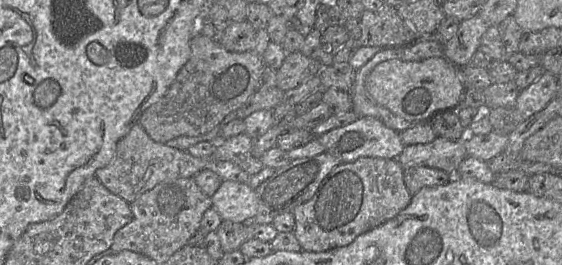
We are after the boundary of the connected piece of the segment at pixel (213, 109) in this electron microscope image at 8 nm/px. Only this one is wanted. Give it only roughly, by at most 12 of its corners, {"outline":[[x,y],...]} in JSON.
{"outline":[[201,33],[139,124],[155,142],[206,134],[265,64]]}

